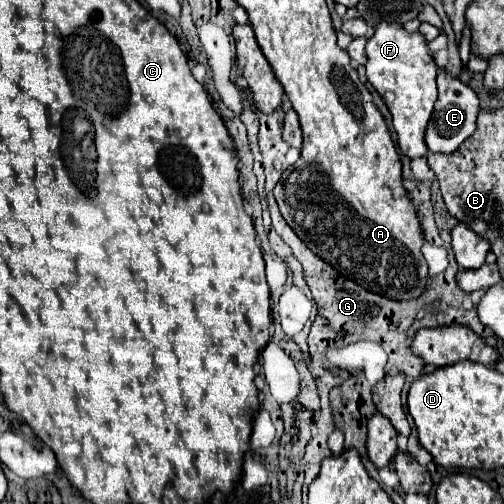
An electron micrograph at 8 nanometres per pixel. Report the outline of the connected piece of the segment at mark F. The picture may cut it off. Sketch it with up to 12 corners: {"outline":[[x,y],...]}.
{"outline":[[376,24],[368,82],[400,150],[424,156],[436,74],[420,32]]}

